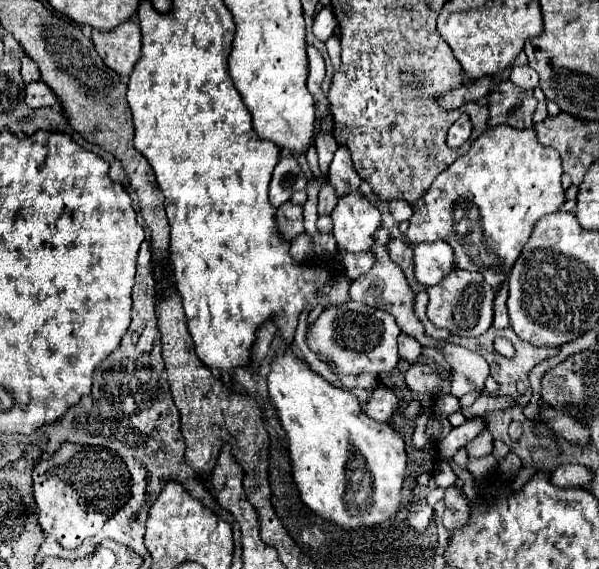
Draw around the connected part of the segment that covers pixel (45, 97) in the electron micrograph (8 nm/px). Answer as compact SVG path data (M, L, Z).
M38 81L38 83L26 83L26 105L32 107L32 109L38 109L38 107L54 107L58 105L58 97L52 93L52 89L44 83L44 81Z

